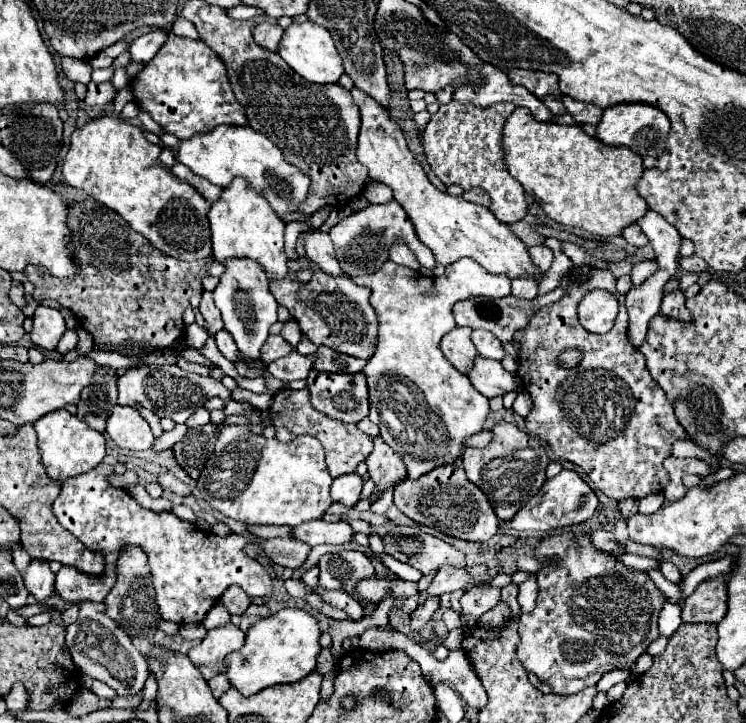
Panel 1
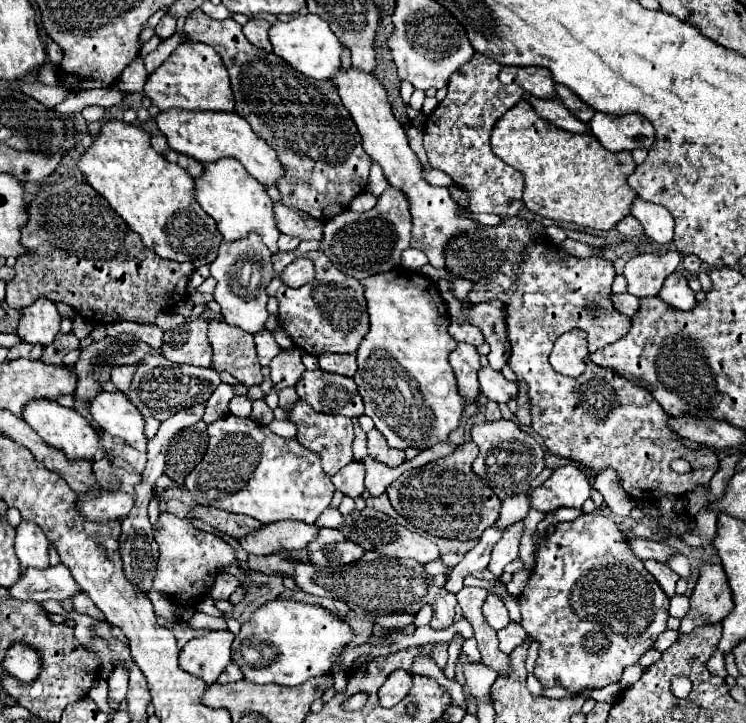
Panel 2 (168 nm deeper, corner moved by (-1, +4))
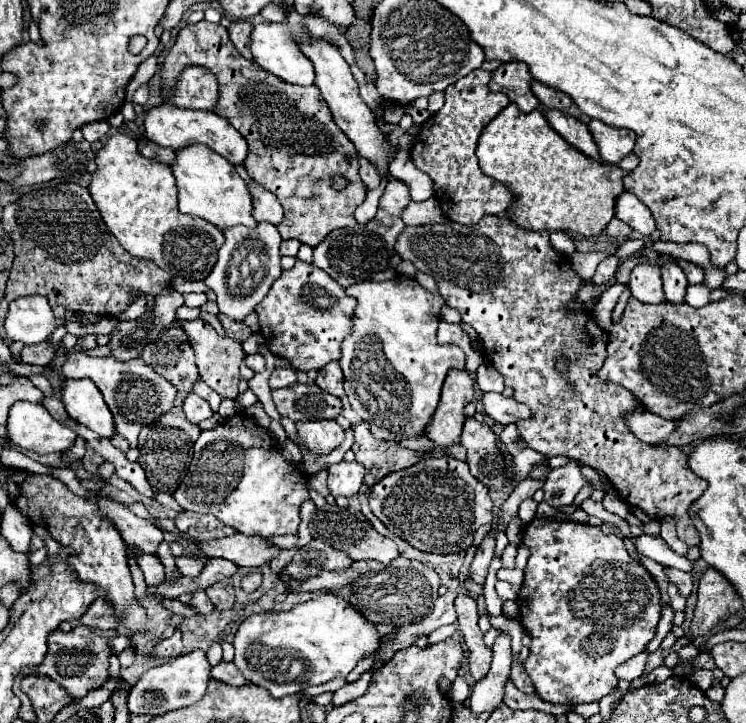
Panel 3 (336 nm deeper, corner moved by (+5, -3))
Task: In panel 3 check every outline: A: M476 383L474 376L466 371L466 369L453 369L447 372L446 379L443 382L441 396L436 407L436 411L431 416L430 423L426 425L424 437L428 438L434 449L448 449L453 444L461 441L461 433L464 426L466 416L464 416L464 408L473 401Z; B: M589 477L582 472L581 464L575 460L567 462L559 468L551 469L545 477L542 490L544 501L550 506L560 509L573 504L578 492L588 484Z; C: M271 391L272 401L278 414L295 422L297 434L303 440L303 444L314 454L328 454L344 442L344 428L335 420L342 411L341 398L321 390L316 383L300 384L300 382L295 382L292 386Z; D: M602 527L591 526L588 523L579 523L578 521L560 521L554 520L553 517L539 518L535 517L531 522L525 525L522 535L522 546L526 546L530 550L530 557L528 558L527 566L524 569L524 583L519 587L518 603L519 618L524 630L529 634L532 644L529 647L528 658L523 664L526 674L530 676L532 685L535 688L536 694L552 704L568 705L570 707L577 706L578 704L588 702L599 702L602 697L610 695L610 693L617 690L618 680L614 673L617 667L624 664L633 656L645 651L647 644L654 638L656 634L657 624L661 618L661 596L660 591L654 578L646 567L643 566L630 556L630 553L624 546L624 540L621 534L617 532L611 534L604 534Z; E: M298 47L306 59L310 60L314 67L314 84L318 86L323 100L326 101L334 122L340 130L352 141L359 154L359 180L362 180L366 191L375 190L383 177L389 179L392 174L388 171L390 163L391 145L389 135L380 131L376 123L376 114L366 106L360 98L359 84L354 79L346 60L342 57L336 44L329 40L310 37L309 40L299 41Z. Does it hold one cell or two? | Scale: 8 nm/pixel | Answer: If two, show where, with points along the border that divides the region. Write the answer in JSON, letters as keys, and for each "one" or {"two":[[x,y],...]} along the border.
{"A":"one","B":"one","C":{"two":[[334,419],[298,420],[295,422]]},"D":"one","E":{"two":[[359,157],[362,156],[368,159],[377,168],[377,172],[382,177]]}}

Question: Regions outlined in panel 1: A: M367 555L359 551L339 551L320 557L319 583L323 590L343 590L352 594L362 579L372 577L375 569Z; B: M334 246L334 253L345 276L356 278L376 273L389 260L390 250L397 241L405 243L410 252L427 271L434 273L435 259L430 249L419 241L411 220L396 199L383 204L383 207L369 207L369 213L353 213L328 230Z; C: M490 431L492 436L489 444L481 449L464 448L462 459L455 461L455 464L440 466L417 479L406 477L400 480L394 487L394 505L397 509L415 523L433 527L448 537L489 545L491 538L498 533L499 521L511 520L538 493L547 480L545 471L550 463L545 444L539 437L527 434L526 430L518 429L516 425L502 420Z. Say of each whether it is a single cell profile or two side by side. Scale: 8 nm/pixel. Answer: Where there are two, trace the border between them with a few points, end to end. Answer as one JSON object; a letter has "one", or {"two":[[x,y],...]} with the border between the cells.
{"A":"one","B":"one","C":{"two":[[461,459],[466,478],[485,495],[499,520]]}}

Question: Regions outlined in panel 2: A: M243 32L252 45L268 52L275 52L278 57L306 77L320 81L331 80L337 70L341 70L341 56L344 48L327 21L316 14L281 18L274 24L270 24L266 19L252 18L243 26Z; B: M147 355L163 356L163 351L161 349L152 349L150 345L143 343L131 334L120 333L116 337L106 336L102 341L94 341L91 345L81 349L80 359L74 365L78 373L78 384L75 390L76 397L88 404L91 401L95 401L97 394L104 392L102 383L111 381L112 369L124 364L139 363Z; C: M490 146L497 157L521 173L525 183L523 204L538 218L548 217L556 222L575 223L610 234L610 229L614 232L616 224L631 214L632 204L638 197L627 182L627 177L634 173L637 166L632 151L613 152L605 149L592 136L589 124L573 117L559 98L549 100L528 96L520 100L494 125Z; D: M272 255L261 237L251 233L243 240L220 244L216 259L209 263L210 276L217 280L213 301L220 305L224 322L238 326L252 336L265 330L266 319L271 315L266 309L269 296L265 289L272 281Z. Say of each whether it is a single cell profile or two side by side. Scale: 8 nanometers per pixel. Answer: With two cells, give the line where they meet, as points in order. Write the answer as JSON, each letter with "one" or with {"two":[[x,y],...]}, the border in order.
{"A":{"two":[[271,24],[268,30],[268,37],[272,51]]},"B":"one","C":{"two":[[527,97],[526,99],[531,104],[533,110],[543,120],[572,132],[589,132]]},"D":"one"}

